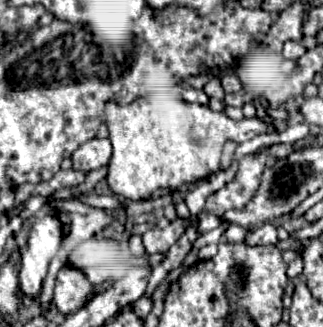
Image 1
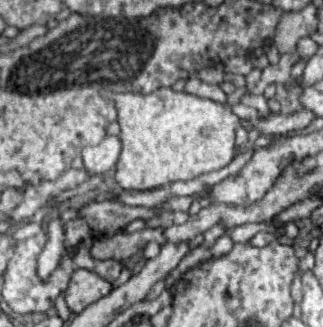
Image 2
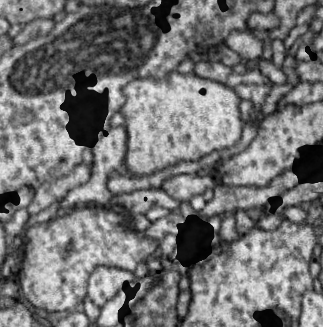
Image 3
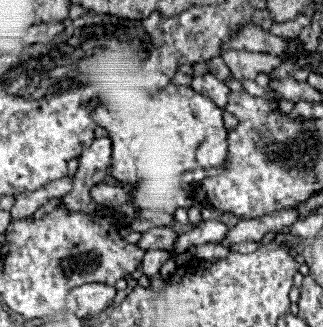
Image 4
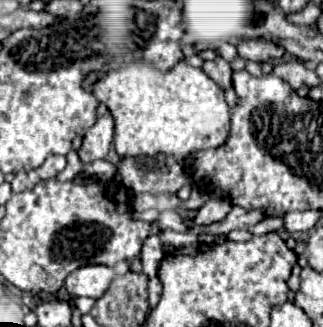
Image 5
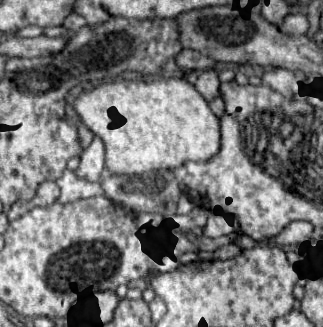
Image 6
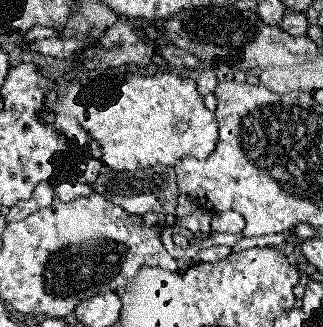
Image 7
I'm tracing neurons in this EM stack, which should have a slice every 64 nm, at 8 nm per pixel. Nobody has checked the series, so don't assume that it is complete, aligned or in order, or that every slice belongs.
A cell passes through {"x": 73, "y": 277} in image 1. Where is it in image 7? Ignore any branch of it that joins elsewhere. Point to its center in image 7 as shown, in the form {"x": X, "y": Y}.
{"x": 100, "y": 313}

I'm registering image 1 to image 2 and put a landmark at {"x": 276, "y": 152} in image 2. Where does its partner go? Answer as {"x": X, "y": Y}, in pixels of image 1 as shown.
{"x": 263, "y": 155}

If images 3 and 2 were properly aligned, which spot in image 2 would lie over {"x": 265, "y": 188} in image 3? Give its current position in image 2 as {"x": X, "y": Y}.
{"x": 250, "y": 209}

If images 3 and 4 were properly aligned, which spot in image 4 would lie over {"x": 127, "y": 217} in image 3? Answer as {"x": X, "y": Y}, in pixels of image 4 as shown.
{"x": 110, "y": 227}

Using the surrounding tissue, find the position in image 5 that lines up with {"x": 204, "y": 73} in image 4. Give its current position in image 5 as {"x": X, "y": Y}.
{"x": 214, "y": 57}

